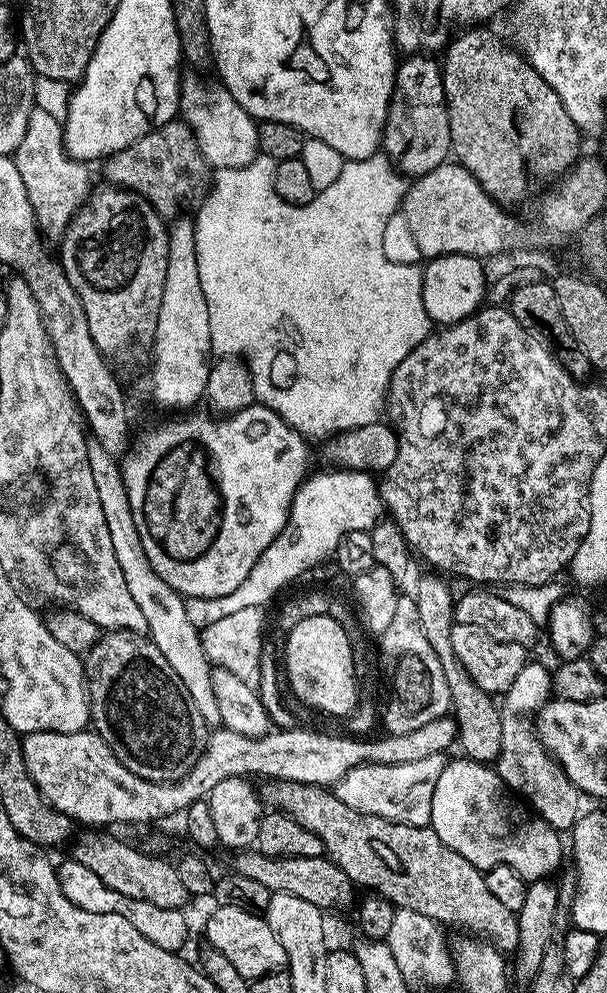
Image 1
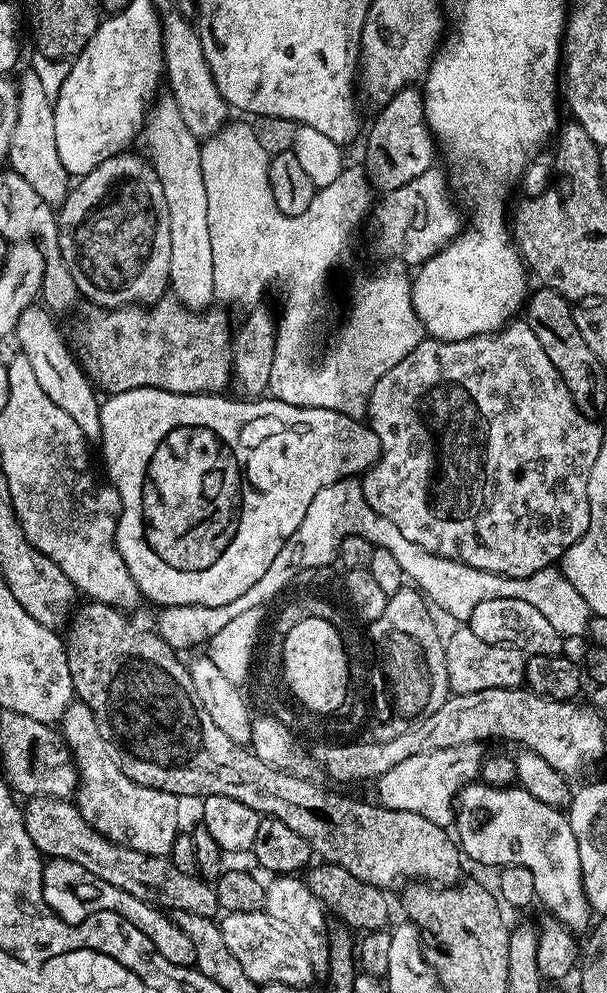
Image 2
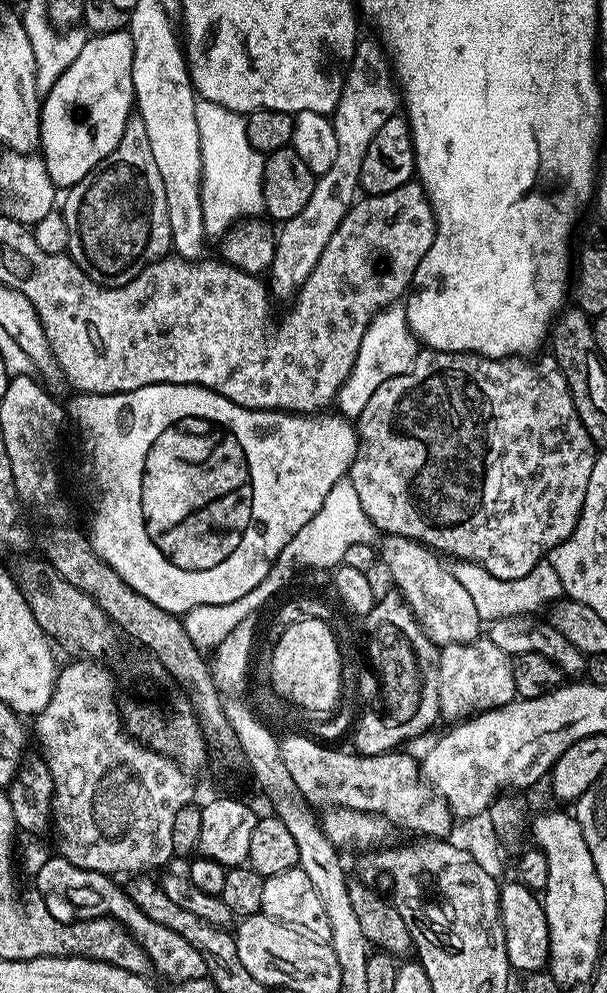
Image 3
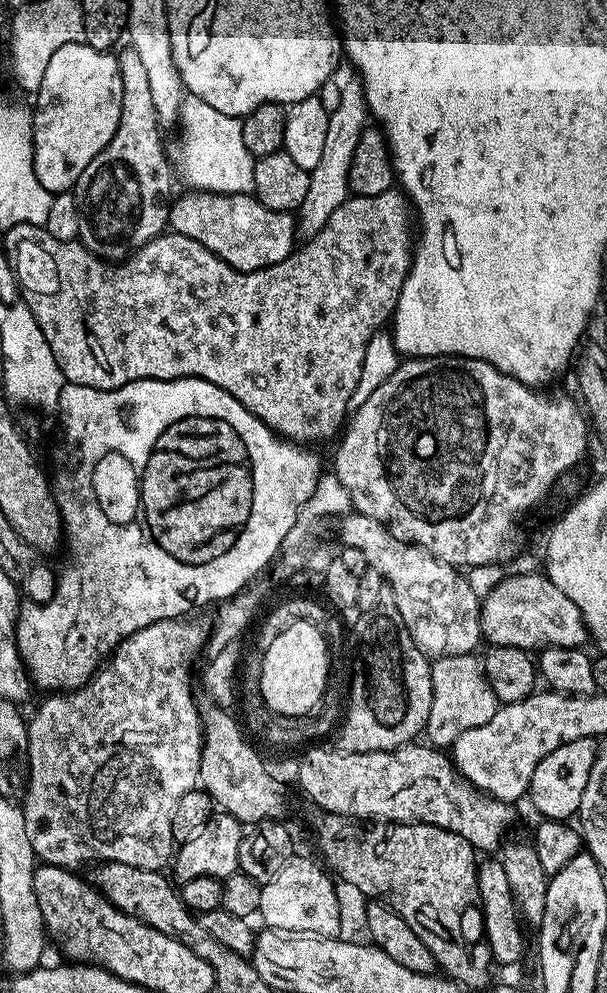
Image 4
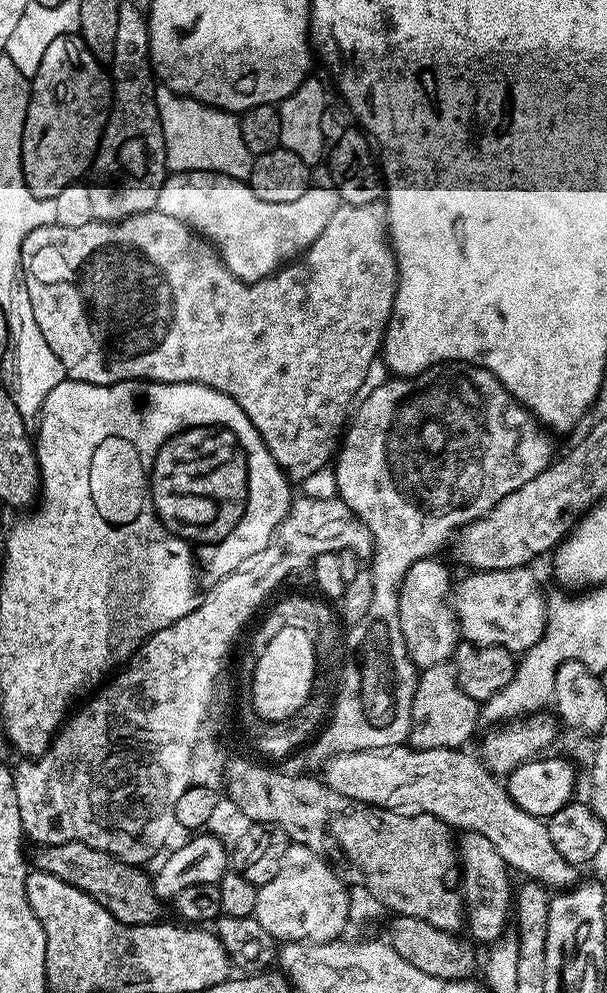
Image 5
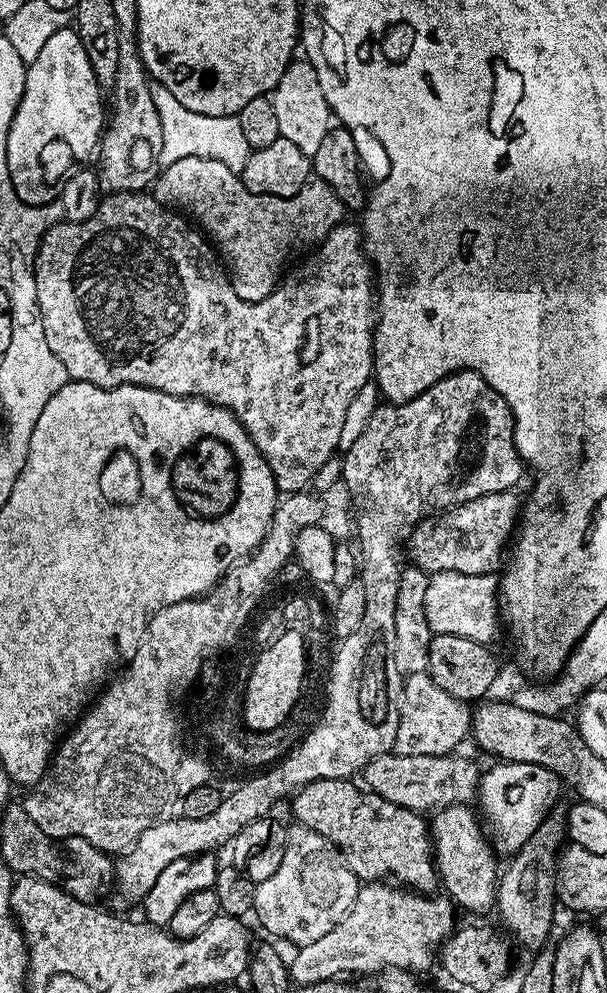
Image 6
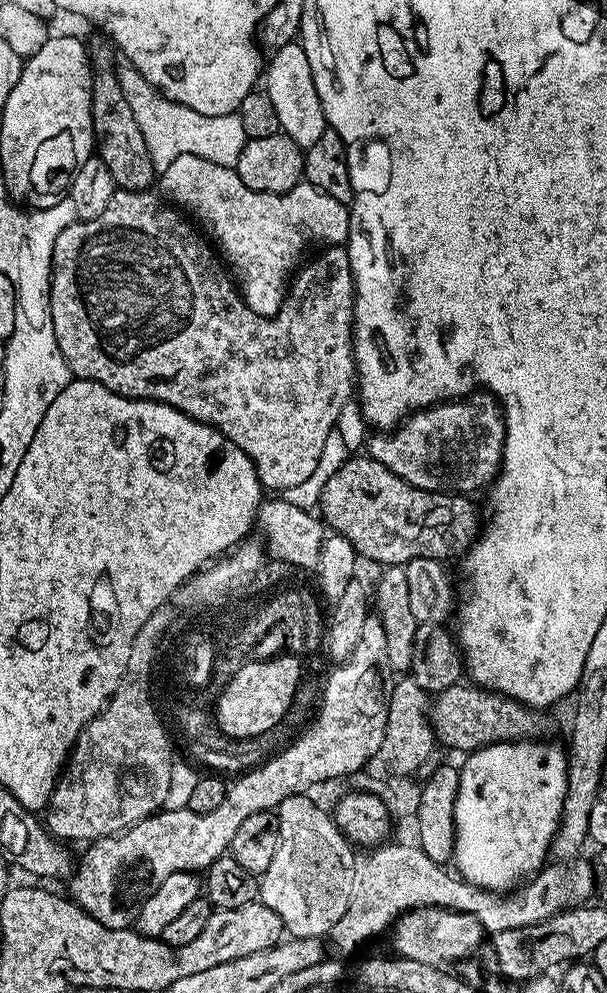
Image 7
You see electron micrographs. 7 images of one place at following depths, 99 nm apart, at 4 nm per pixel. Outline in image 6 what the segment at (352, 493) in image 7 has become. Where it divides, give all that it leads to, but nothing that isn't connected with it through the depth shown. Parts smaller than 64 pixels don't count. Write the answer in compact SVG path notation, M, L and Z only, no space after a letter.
M512 490L491 492L482 498L474 498L439 514L424 517L408 536L407 559L409 556L412 564L427 574L446 570L479 576L495 573L505 559L506 549L522 516L522 500L516 494Z

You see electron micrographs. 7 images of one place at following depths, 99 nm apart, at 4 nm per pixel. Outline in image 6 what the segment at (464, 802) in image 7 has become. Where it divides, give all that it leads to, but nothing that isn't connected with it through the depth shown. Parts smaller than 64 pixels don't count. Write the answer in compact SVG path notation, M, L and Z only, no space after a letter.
M496 762L492 772L485 771L480 777L478 785L478 800L484 803L485 821L492 820L492 830L490 832L493 837L500 836L494 840L494 848L497 853L515 854L523 849L524 844L531 836L536 833L538 826L547 818L548 813L557 807L556 795L559 794L562 784L556 775L550 770L544 769L542 765L515 764Z

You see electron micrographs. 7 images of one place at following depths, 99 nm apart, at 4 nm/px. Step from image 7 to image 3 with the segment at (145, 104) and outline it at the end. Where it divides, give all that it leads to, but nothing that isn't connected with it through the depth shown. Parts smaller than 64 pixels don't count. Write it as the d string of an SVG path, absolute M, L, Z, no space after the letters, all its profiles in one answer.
M197 99L196 117L202 146L202 218L205 233L223 234L245 218L264 212L262 178L265 157L246 138L246 119L209 100Z

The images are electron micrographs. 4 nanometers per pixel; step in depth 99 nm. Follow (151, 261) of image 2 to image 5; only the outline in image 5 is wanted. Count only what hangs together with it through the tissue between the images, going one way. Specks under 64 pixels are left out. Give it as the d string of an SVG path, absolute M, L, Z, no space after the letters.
M128 2L121 3L118 10L118 26L114 37L114 54L110 61L110 111L106 117L100 147L90 165L90 210L97 220L124 220L134 214L155 209L158 190L162 190L170 169L164 149L164 131L156 105L157 77L152 71L150 34L145 13Z

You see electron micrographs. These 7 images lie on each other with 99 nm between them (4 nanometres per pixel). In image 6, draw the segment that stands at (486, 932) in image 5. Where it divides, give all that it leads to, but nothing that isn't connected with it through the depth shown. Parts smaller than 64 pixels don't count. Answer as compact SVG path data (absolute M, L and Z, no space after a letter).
M457 802L439 809L431 817L430 831L432 851L436 861L436 875L442 888L445 888L443 891L455 905L464 907L468 912L491 913L496 903L498 856L486 835L485 827L483 830L478 816L476 821L475 814L468 807L467 803Z

